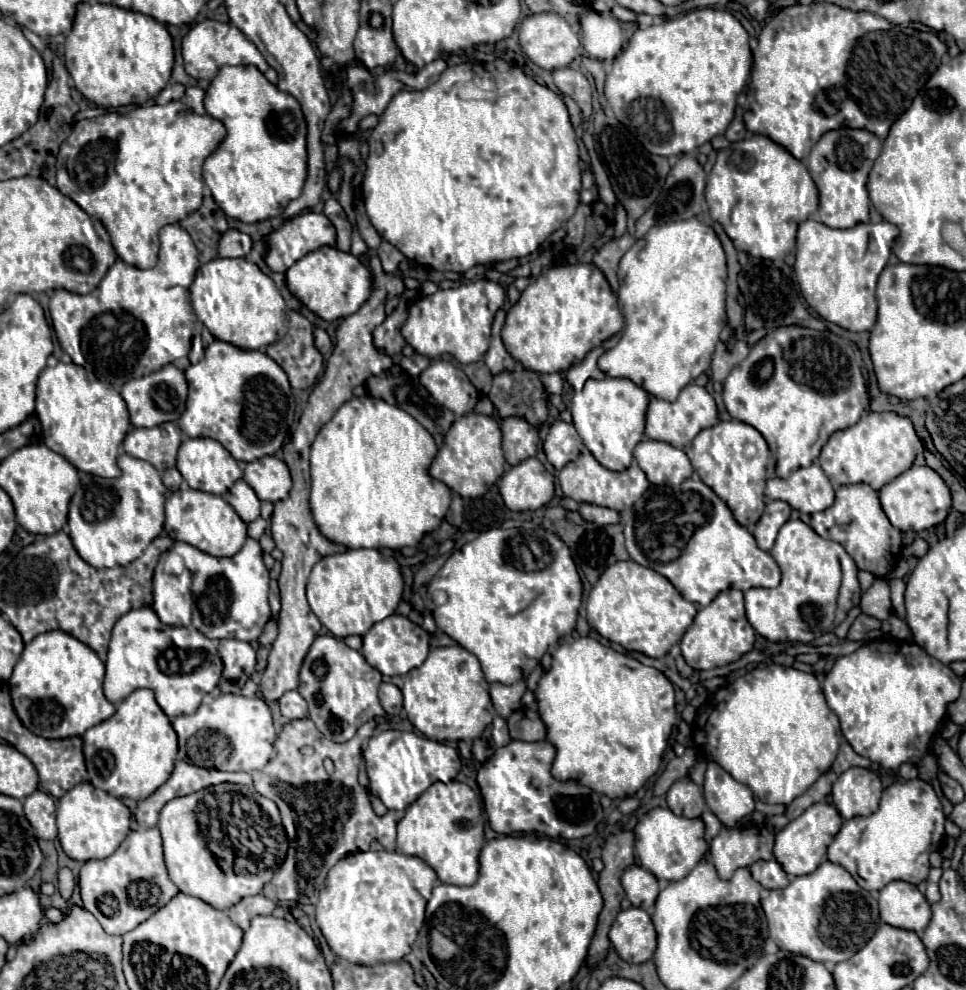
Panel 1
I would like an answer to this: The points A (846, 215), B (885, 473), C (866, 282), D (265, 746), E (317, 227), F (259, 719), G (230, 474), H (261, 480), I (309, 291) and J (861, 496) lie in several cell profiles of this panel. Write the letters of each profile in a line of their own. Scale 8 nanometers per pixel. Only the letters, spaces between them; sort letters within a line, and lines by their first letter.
A
B
C
D F
E
G
H
I
J

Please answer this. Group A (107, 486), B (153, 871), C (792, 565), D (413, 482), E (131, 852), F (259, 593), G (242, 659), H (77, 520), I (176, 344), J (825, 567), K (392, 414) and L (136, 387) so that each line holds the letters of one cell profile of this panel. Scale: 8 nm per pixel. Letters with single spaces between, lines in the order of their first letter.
A H
B E
C J
D K
F
G
I
L

